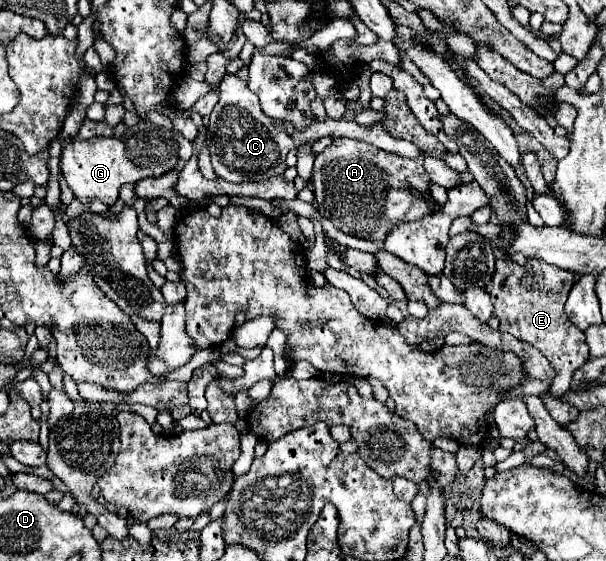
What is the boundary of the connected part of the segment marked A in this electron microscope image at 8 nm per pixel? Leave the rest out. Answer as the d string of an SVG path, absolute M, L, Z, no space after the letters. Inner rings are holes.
M335 140L327 146L315 158L311 184L317 210L323 218L329 218L341 232L371 242L383 242L387 232L399 222L417 220L433 212L429 204L413 200L413 194L409 192L409 188L429 192L431 180L425 176L421 160L391 156L389 152L381 152L379 148L357 140Z

